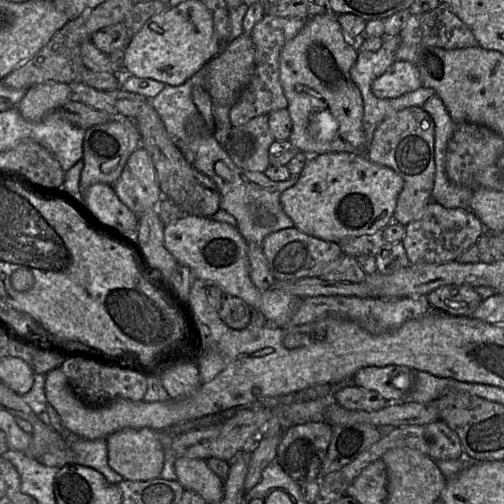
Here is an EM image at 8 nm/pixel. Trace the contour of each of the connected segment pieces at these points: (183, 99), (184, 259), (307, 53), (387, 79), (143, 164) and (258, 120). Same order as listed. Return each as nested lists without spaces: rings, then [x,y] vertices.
[[[206,65],[185,83],[179,86],[166,86],[150,100],[169,138],[172,136],[175,144],[176,140],[188,140],[186,119],[199,113],[192,99],[192,89],[203,87],[205,76]]]
[[[183,215],[164,226],[164,245],[178,264],[187,266],[195,278],[207,285],[216,285],[232,296],[242,299],[252,310],[260,311],[270,326],[284,328],[294,314],[302,297],[296,297],[278,288],[260,291],[249,276],[248,242],[239,230],[211,217]]]
[[[330,12],[308,18],[307,23],[302,30],[293,39],[288,41],[281,49],[279,57],[280,82],[283,87],[285,97],[288,101],[287,109],[292,120],[292,131],[288,141],[297,147],[300,152],[311,155],[318,155],[328,152],[350,152],[354,154],[366,155],[367,148],[365,149],[365,133],[363,127],[363,100],[359,88],[350,77],[350,71],[357,60],[357,56],[357,46],[354,46],[351,41],[347,41],[341,25],[337,20],[337,15],[334,15]]]
[[[396,60],[384,74],[372,83],[372,92],[378,98],[395,98],[422,86],[420,73],[412,63]]]
[[[143,147],[137,148],[130,155],[112,187],[120,201],[136,216],[157,208],[163,197],[153,162]]]
[[[260,115],[242,126],[231,128],[222,147],[239,168],[264,172],[270,165],[269,147],[276,140],[268,116]]]

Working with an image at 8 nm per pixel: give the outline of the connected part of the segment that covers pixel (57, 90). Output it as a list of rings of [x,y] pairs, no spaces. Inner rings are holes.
[[[49,81],[28,89],[16,107],[25,120],[38,122],[69,100],[71,100],[69,85]]]

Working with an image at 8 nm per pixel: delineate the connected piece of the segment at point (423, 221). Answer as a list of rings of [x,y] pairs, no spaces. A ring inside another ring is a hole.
[[[430,201],[416,219],[406,225],[401,240],[409,263],[445,263],[456,258],[474,244],[482,233],[482,223],[469,209],[446,208]]]

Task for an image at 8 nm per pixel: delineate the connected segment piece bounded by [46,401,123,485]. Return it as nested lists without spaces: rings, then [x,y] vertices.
[[[46,404],[49,425],[58,431],[74,451],[74,464],[91,467],[100,472],[111,484],[118,485],[123,477],[115,472],[108,463],[106,438],[86,439],[76,435],[63,424],[62,419],[51,404]]]

